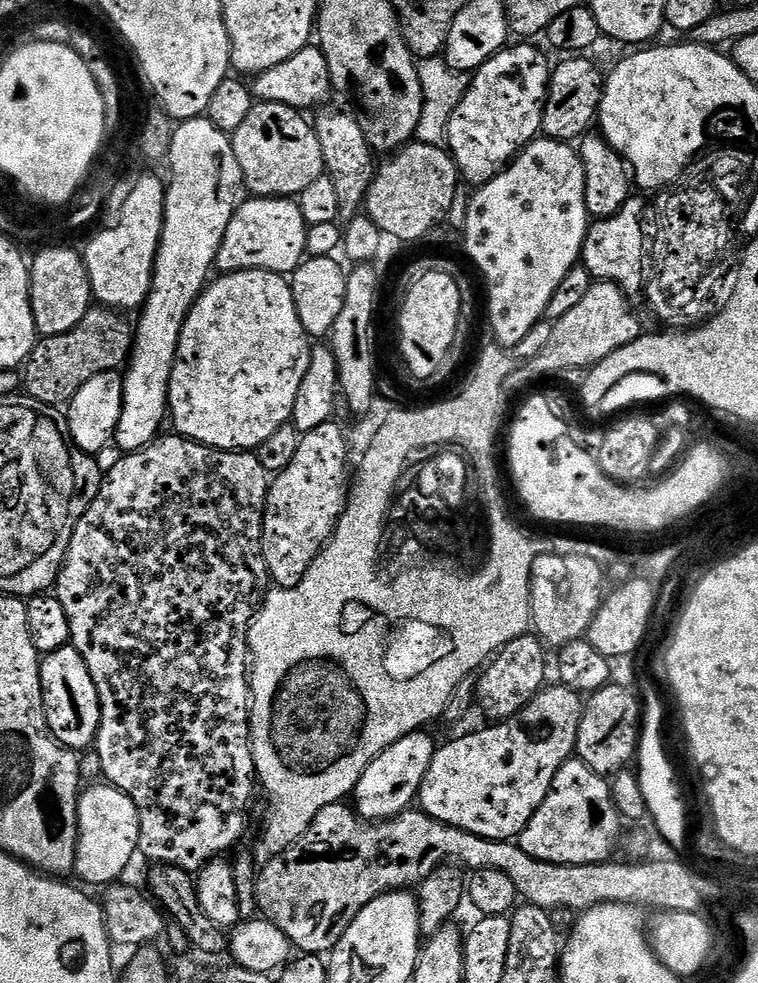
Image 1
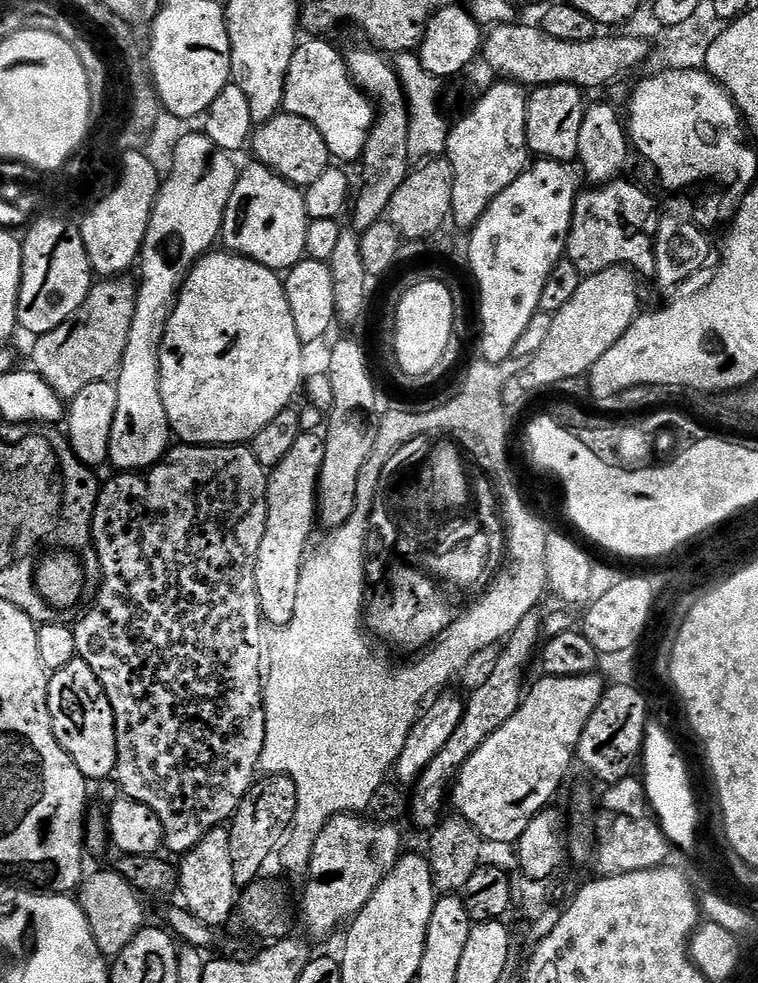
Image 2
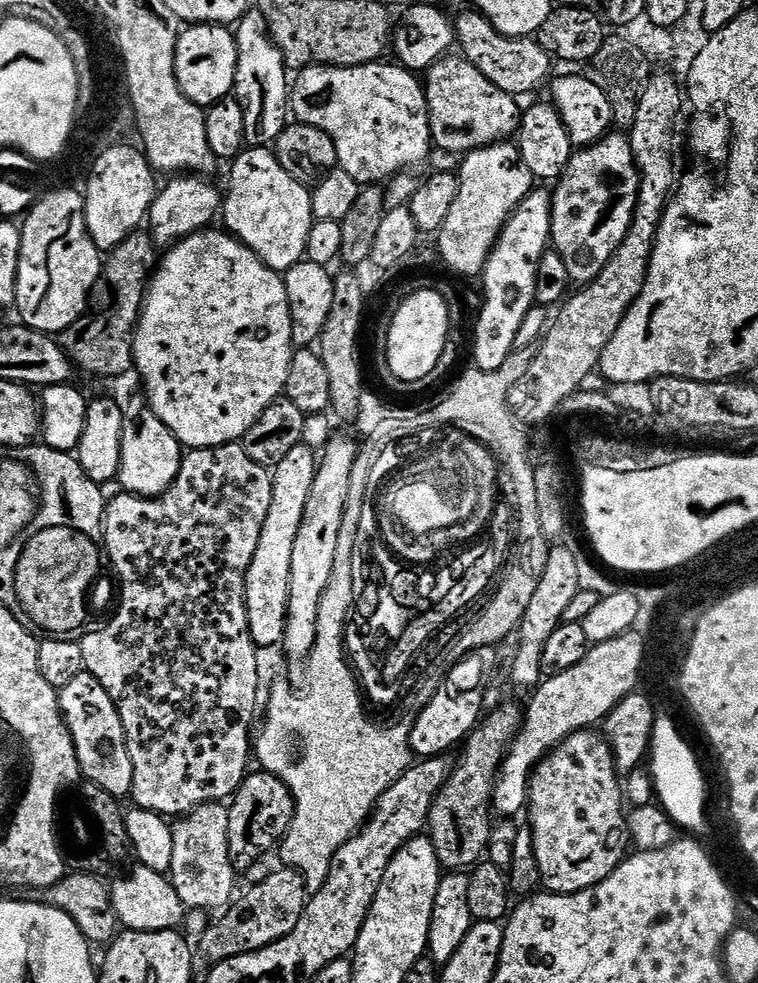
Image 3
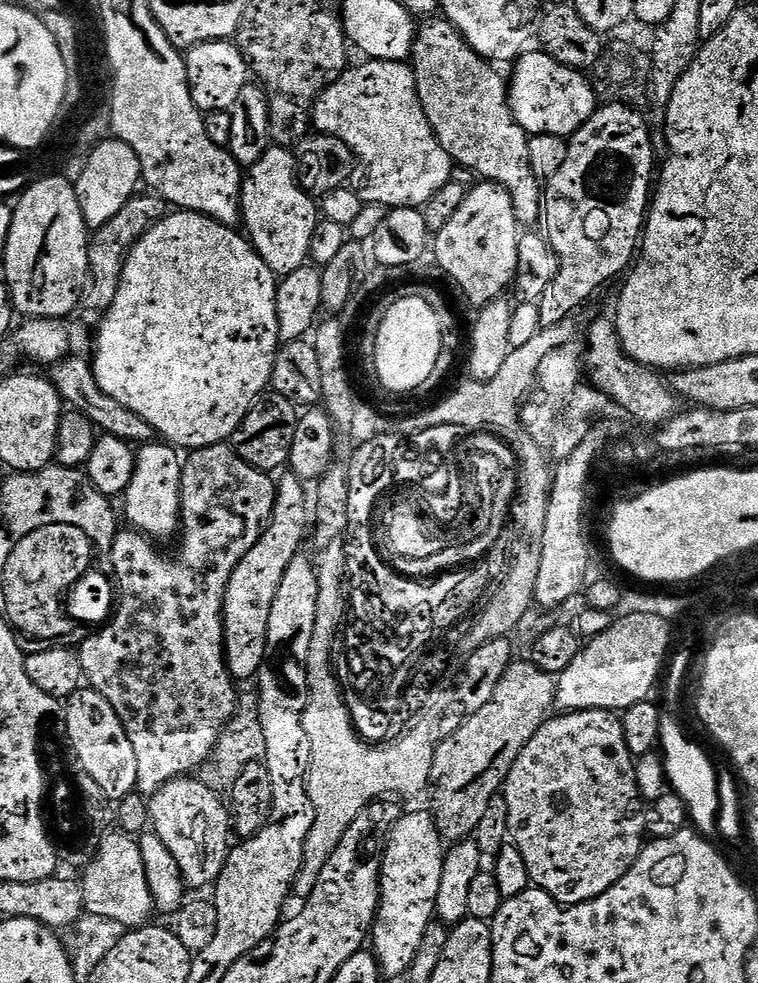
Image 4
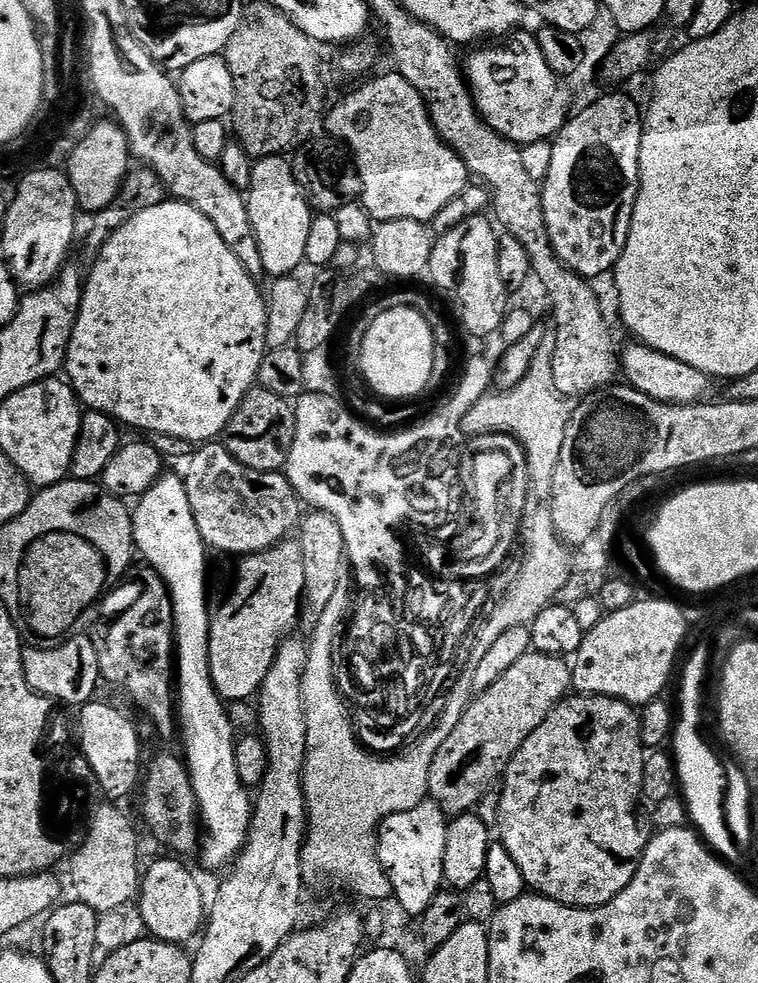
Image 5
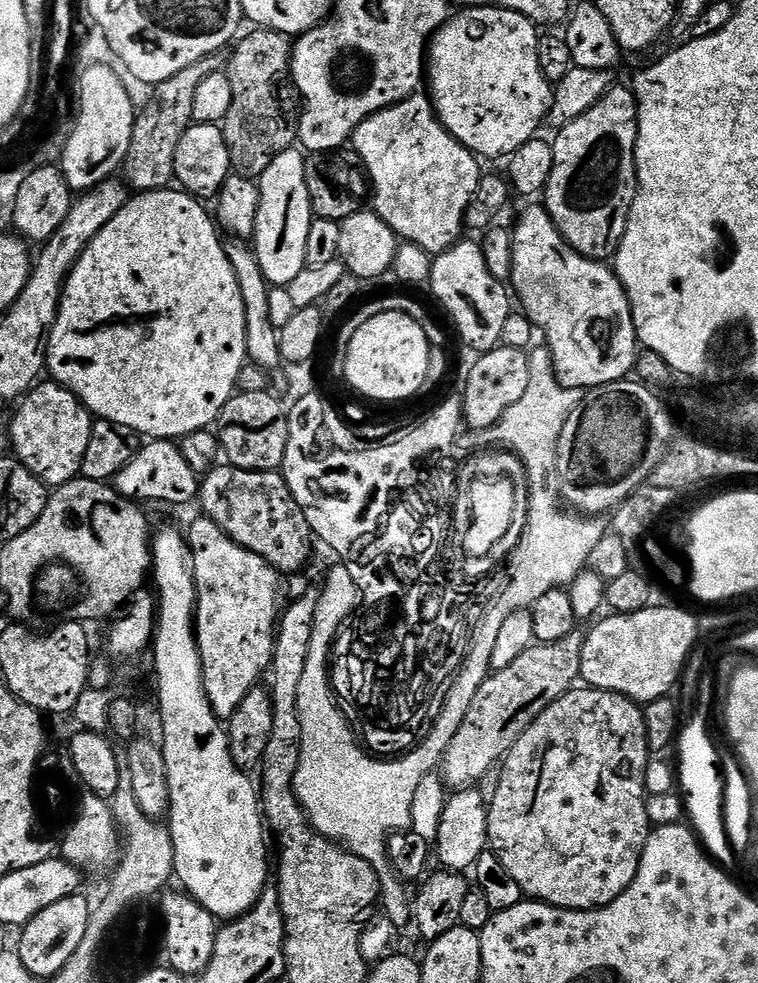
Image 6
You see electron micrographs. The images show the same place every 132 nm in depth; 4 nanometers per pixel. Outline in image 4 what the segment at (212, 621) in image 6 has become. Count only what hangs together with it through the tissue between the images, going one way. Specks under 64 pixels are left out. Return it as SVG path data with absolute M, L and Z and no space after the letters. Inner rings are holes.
M291 470L276 480L276 505L267 528L258 542L238 562L234 574L228 579L228 589L224 599L224 657L233 677L242 682L257 675L264 666L264 655L268 645L268 623L270 606L274 606L274 594L282 586L282 574L286 566L301 555L306 537L310 532L310 496L304 493L305 481Z

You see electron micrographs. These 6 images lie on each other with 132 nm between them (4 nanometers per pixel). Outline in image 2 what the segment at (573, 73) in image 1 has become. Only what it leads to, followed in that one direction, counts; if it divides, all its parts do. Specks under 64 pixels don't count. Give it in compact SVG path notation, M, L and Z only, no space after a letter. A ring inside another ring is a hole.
M543 84L541 88L532 88L528 92L526 106L526 142L533 157L542 160L557 160L563 164L575 161L578 157L578 134L582 134L582 122L586 107L585 89L576 84Z

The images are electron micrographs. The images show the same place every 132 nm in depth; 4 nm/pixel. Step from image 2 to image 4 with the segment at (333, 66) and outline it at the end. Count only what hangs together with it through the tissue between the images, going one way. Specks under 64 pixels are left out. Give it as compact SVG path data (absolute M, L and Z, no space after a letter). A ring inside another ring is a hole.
M369 59L361 68L349 67L343 76L328 85L327 90L313 104L312 124L317 133L336 136L342 142L346 142L353 157L359 163L360 160L364 163L360 185L355 189L364 205L380 204L389 210L420 208L453 179L454 163L450 154L439 144L430 122L427 121L419 102L415 74L407 63Z

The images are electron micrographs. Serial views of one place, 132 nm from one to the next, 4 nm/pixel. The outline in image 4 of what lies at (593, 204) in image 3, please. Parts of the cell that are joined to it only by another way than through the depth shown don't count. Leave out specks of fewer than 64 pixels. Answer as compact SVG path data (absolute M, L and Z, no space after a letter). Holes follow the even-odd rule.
M605 103L570 137L562 170L558 170L558 174L554 174L554 178L547 181L543 189L542 232L556 258L558 271L538 301L541 328L558 326L558 322L576 314L572 312L578 311L607 280L614 279L620 271L623 273L637 255L650 207L649 193L640 192L640 187L651 172L653 175L654 164L652 168L648 124L643 114L636 110L626 103Z

